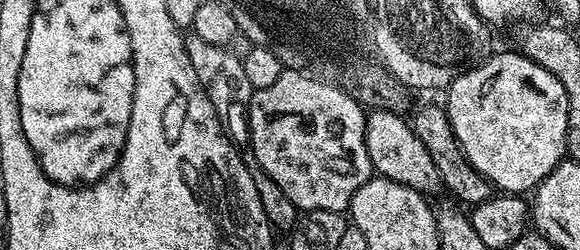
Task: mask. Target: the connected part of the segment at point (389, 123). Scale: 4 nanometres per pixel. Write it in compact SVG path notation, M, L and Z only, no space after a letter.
M369 110L364 120L364 136L373 172L379 178L398 181L421 193L441 190L438 169L434 161L430 161L430 153L426 153L426 145L418 141L418 137L412 131L411 122L403 114Z

